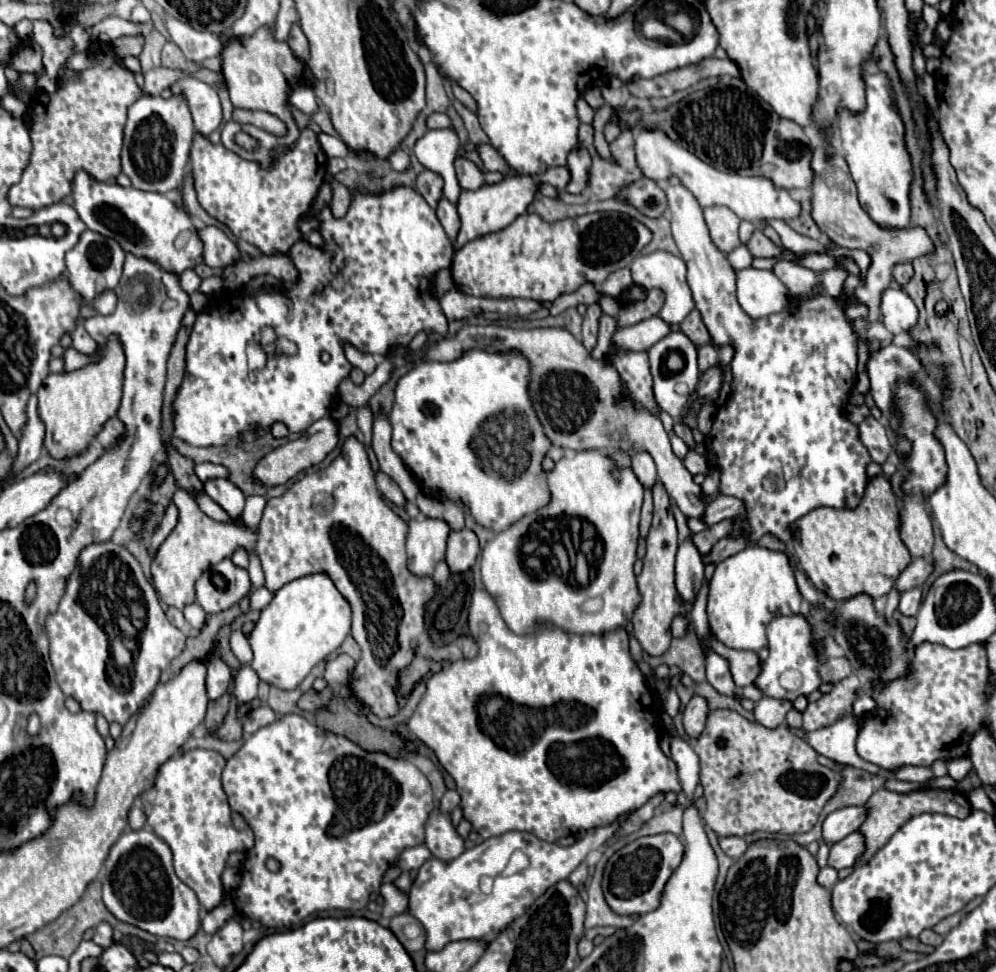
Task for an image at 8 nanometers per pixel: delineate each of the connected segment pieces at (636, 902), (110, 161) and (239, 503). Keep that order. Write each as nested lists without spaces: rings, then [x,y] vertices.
[[[672,833],[638,837],[636,841],[618,849],[608,859],[602,877],[602,893],[608,907],[618,915],[642,915],[656,909],[656,905],[660,903],[660,893],[672,871],[680,865],[682,855],[684,845]]]
[[[92,45],[90,47],[96,63],[92,69],[82,71],[80,81],[68,81],[58,83],[56,93],[44,93],[36,91],[36,95],[30,101],[30,137],[32,137],[32,157],[30,165],[24,169],[20,183],[16,183],[10,193],[8,201],[12,207],[24,207],[24,209],[44,209],[48,205],[54,205],[66,197],[72,195],[72,183],[74,175],[78,171],[86,171],[96,181],[110,181],[120,173],[120,149],[122,149],[122,131],[128,117],[128,107],[140,99],[142,89],[134,81],[134,75],[122,65],[122,61],[112,53],[110,45]]]
[[[224,477],[218,479],[208,479],[204,483],[204,491],[230,515],[230,517],[240,517],[244,511],[244,493]]]

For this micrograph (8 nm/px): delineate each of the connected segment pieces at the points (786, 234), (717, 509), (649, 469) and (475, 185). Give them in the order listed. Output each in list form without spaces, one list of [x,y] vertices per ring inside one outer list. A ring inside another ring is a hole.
[[[772,219],[772,221],[762,221],[762,225],[772,225],[776,229],[776,233],[782,239],[782,247],[804,255],[804,253],[828,253],[828,245],[822,239],[812,239],[812,237],[804,237],[800,233],[796,233],[794,229],[790,229],[784,221],[780,219]]]
[[[718,497],[716,501],[712,501],[712,503],[706,507],[702,521],[704,521],[708,527],[712,527],[712,525],[716,525],[716,523],[720,523],[720,521],[724,521],[724,519],[732,519],[732,517],[736,515],[736,511],[740,511],[740,501],[732,503],[730,497]]]
[[[630,453],[632,457],[632,471],[638,477],[638,481],[642,483],[644,489],[654,489],[656,485],[656,467],[652,457],[648,457],[648,453]]]
[[[458,155],[456,161],[454,161],[454,167],[456,167],[456,177],[458,177],[458,183],[462,189],[468,189],[468,191],[476,191],[480,189],[482,185],[492,185],[492,183],[498,183],[504,179],[502,173],[492,173],[492,171],[482,171],[478,169],[468,157],[464,155]]]

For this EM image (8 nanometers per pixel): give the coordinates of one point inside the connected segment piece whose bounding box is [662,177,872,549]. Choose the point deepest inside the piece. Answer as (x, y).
(784, 424)

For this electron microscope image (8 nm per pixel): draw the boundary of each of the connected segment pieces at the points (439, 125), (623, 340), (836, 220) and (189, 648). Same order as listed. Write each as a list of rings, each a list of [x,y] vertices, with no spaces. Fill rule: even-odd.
[[[432,113],[428,117],[428,127],[430,129],[454,129],[454,125],[446,113]]]
[[[654,315],[632,327],[618,327],[618,331],[612,337],[612,343],[614,347],[644,351],[644,349],[650,349],[656,341],[660,341],[668,333],[670,333],[670,325],[662,317]]]
[[[824,139],[818,145],[818,149],[814,151],[812,173],[814,173],[814,177],[812,177],[812,217],[814,217],[816,225],[820,227],[820,231],[826,233],[830,237],[830,241],[840,247],[864,249],[872,259],[872,279],[866,279],[864,285],[860,285],[856,289],[856,297],[860,297],[860,301],[864,301],[864,305],[868,305],[868,311],[870,311],[868,319],[870,319],[870,323],[874,323],[880,315],[882,293],[884,293],[884,289],[888,289],[888,285],[892,281],[894,265],[910,263],[912,259],[930,253],[934,249],[934,243],[930,241],[926,231],[920,227],[880,229],[874,221],[870,221],[868,213],[864,213],[864,209],[860,207],[858,191],[850,177],[846,161]],[[826,153],[830,155],[828,161],[826,161]]]
[[[234,605],[230,607],[228,611],[224,613],[218,613],[218,615],[210,615],[202,633],[198,637],[188,637],[186,639],[186,647],[184,651],[180,653],[180,657],[176,657],[172,661],[172,673],[178,673],[188,661],[192,659],[206,659],[206,655],[214,649],[214,635],[216,631],[224,625],[224,623],[232,623],[236,617],[240,615],[240,607]]]

